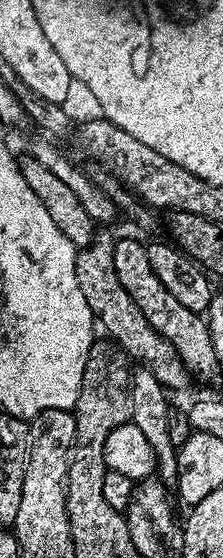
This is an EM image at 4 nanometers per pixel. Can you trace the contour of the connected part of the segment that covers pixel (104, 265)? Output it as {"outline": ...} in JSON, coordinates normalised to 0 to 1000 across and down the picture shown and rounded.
{"outline":[[[439,412],[417,423],[417,434],[381,448],[350,448],[336,471],[336,496],[350,502],[354,522],[372,527],[372,536],[390,541],[390,550],[404,550],[422,573],[484,595],[475,597],[511,616],[538,620],[561,629],[565,638],[592,649],[641,656],[659,647],[713,647],[713,636],[695,633],[695,625],[668,618],[677,608],[677,591],[686,586],[659,579],[655,566],[623,556],[623,550],[601,548],[601,539],[587,536],[552,511],[534,504],[534,493],[516,487],[516,461],[511,435],[525,430],[520,423],[489,418],[493,412]]]}

